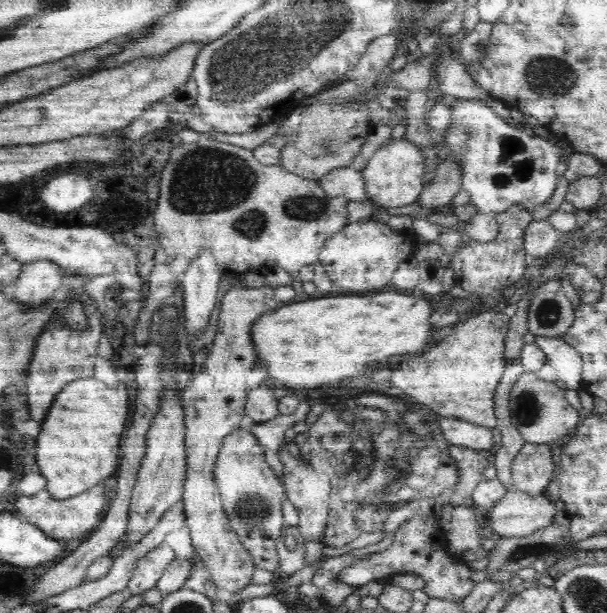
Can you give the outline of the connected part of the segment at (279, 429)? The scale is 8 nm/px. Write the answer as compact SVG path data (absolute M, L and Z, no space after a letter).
M300 403L293 413L278 414L275 419L263 423L256 423L249 427L249 432L257 436L259 443L270 450L279 450L285 443L285 431L291 429L298 421L303 421L309 415L309 403Z

